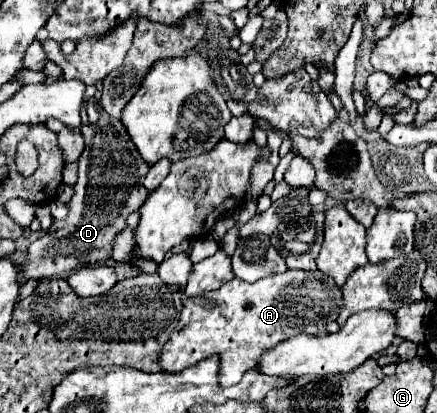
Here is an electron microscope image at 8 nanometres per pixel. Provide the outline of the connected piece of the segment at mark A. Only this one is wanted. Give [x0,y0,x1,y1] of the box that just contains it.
[160,270,342,386]

